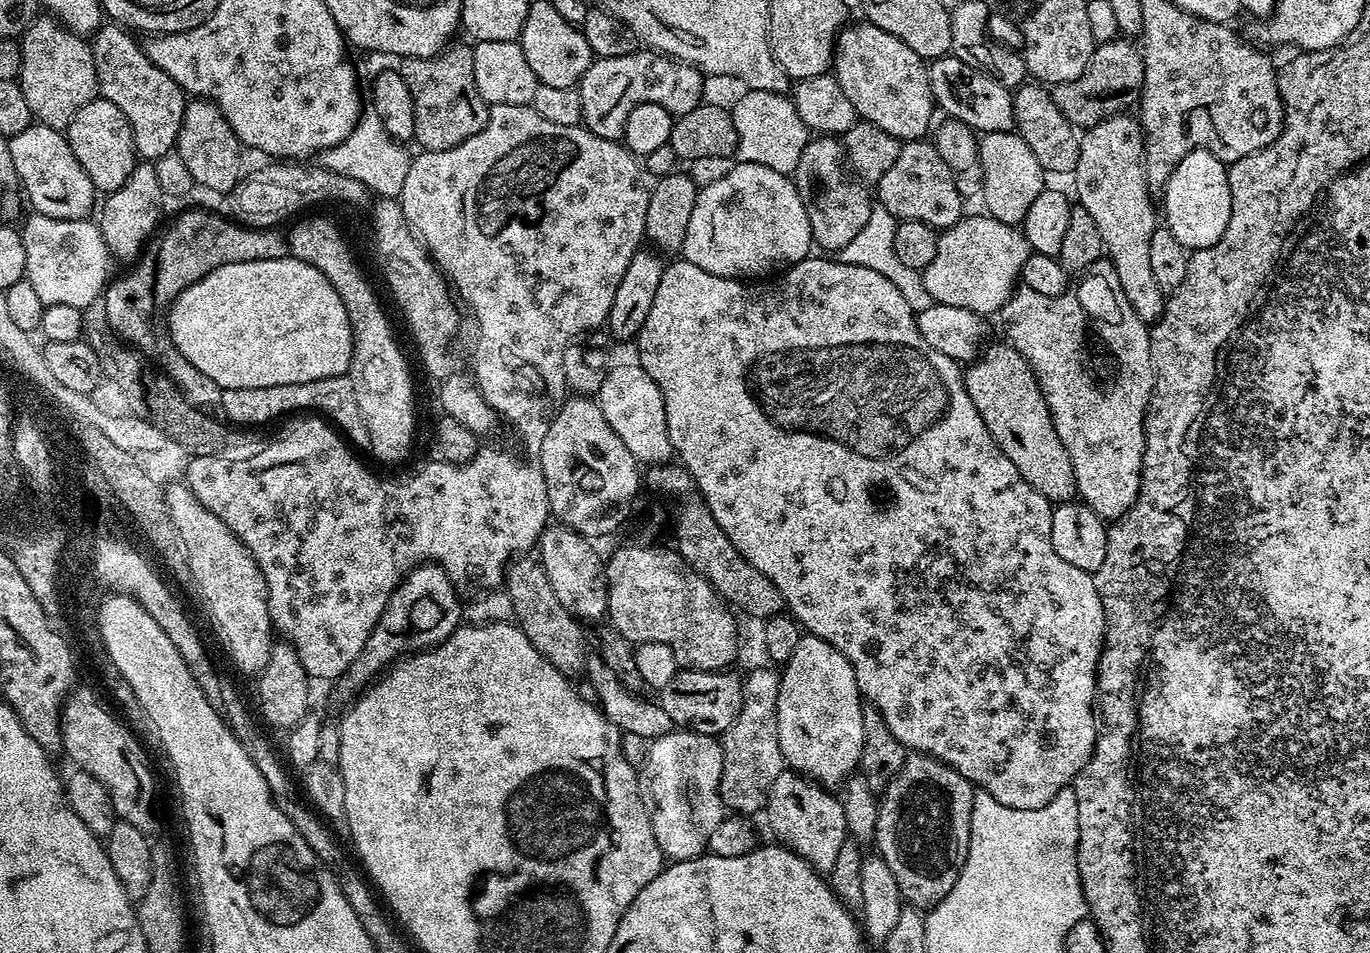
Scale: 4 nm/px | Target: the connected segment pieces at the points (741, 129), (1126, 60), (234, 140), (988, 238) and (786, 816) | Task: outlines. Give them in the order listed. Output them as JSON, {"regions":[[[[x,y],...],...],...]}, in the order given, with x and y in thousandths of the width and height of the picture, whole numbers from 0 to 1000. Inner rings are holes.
{"regions":[[[[552,104],[555,105],[540,105],[537,110],[534,110],[534,131],[537,137],[536,167],[542,172],[555,172],[562,174],[562,178],[577,182],[580,173],[584,168],[582,152],[585,150],[584,139],[585,140],[580,104]]],[[[815,40],[807,46],[800,46],[793,73],[781,86],[767,89],[768,106],[786,136],[798,134],[808,122],[814,122],[823,108],[830,104],[835,91],[835,60],[833,51],[823,40]]],[[[140,103],[135,108],[133,136],[130,136],[128,158],[131,161],[136,178],[139,178],[141,190],[155,201],[163,204],[169,199],[177,187],[175,180],[175,146],[168,136],[168,130],[154,105]]],[[[704,226],[696,237],[685,244],[682,275],[674,282],[674,302],[684,319],[702,321],[716,329],[729,328],[745,293],[753,257],[742,236],[726,228]]],[[[572,808],[568,812],[568,816],[559,832],[561,865],[567,877],[564,878],[572,889],[582,894],[595,915],[599,917],[607,917],[609,903],[612,901],[612,892],[620,880],[615,846],[614,841],[607,834],[605,828],[596,820],[577,808]]]]}

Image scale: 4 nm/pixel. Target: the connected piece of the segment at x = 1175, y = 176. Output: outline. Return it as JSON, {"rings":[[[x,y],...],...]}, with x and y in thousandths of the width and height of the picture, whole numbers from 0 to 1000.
{"rings":[[[872,155],[871,159],[866,159],[850,192],[848,205],[849,234],[864,260],[882,260],[891,253],[892,246],[895,246],[899,219],[898,191],[894,171],[888,166],[887,159],[882,155]]]}

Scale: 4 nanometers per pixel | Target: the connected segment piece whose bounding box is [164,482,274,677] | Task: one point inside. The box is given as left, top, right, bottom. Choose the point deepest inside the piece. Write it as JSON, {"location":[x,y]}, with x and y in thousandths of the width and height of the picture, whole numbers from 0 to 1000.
{"location":[167,604]}

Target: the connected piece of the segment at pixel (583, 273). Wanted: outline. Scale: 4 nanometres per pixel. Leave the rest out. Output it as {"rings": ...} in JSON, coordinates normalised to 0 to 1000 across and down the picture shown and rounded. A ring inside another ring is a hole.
{"rings":[[[384,109],[358,110],[355,132],[346,141],[346,145],[340,145],[340,149],[328,157],[307,158],[306,163],[301,164],[301,173],[296,183],[296,191],[293,191],[291,207],[295,234],[308,253],[313,270],[328,295],[332,310],[342,318],[342,323],[347,335],[347,370],[345,374],[343,390],[350,408],[350,416],[361,429],[363,438],[368,440],[369,437],[377,448],[377,453],[381,461],[388,462],[389,467],[393,468],[400,450],[400,442],[413,416],[410,384],[412,369],[426,348],[429,348],[437,340],[439,343],[443,337],[445,321],[448,321],[448,308],[451,308],[451,296],[454,296],[457,279],[460,279],[465,264],[468,263],[474,200],[474,194],[470,194],[468,169],[455,150],[436,145],[436,141],[426,132],[407,132],[404,128],[399,128],[396,120]]]}

